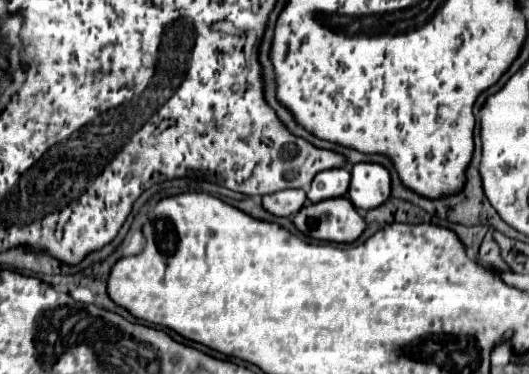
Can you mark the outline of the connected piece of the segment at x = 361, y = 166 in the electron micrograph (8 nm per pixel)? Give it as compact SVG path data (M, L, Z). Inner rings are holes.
M358 163L352 167L348 199L356 209L374 209L390 197L390 173L378 163Z

